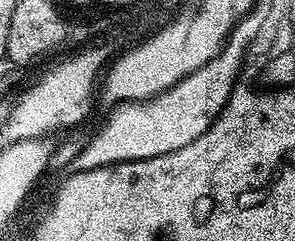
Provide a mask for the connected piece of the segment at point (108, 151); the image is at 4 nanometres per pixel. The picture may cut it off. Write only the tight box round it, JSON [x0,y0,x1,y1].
[75,29,252,170]

